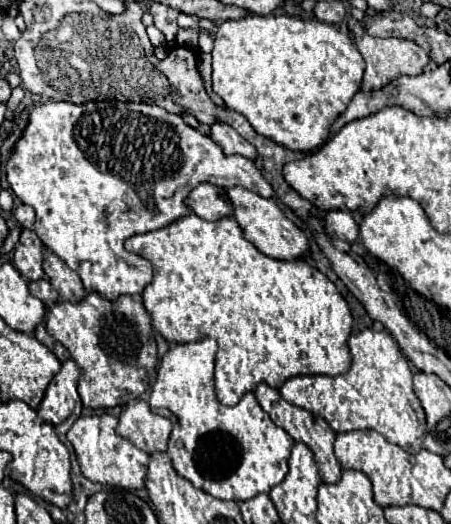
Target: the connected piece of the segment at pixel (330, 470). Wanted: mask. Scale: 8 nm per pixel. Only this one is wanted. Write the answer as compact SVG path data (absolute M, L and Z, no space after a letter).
M259 384L259 386L257 386L255 398L259 400L261 408L269 414L269 418L271 418L279 428L283 428L295 442L303 442L303 444L307 444L307 446L313 450L315 462L317 462L317 468L319 468L319 474L321 474L323 482L331 484L331 482L337 482L337 480L341 478L341 464L337 462L337 458L335 458L335 454L333 454L335 432L333 432L333 428L331 428L321 416L315 416L315 414L311 414L311 412L307 412L307 410L303 410L303 408L299 408L299 406L293 406L293 404L285 402L285 400L281 398L279 390L275 390L275 388L267 386L267 384Z

